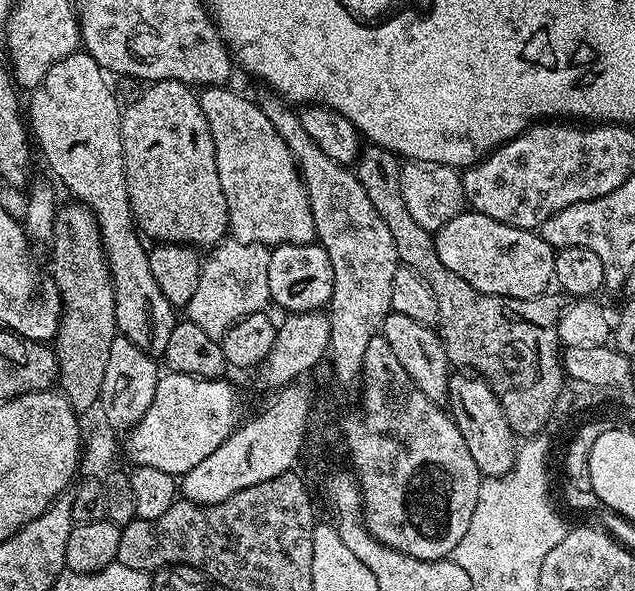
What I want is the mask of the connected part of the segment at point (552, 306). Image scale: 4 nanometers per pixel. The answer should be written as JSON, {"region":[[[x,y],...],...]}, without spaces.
{"region":[[[374,146],[364,147],[353,171],[358,176],[361,186],[365,186],[365,194],[369,194],[373,210],[381,214],[381,222],[385,222],[389,234],[393,234],[393,246],[397,246],[400,265],[413,270],[413,274],[424,280],[437,298],[439,315],[437,331],[445,346],[448,365],[480,376],[489,385],[516,437],[540,435],[546,429],[543,427],[546,426],[547,419],[550,418],[551,411],[554,410],[555,403],[563,392],[563,384],[565,385],[557,327],[561,304],[558,304],[551,294],[533,298],[509,298],[485,294],[473,290],[469,282],[465,282],[465,278],[457,278],[457,274],[453,274],[453,270],[449,270],[449,266],[445,266],[441,258],[437,258],[434,235],[427,232],[425,226],[417,226],[417,221],[405,207],[405,198],[401,198],[401,160],[395,153]]]}

